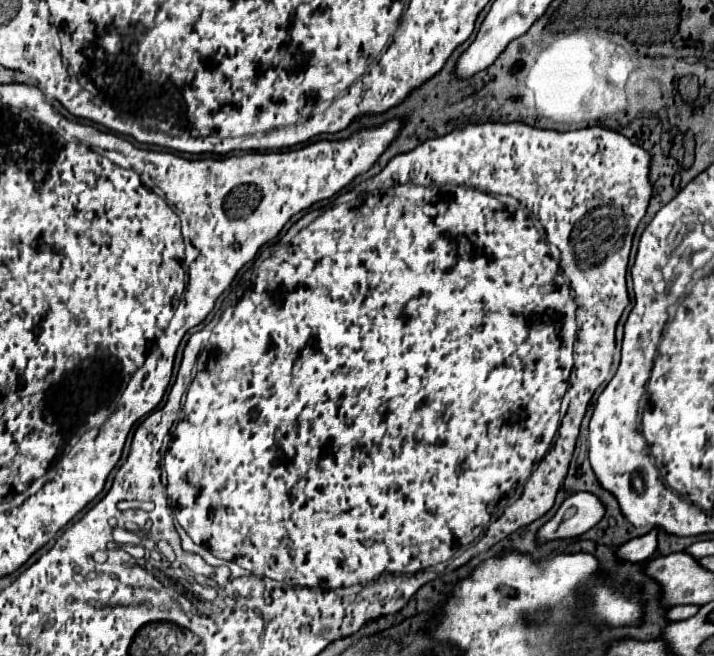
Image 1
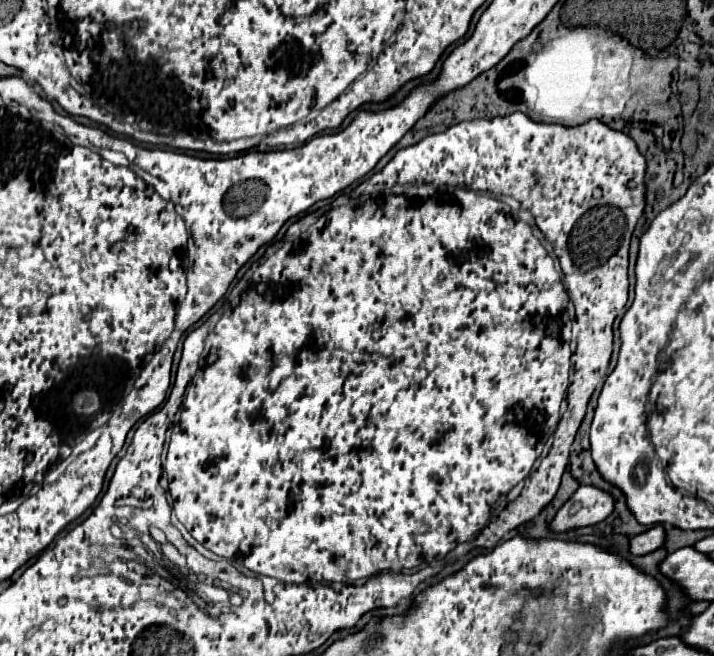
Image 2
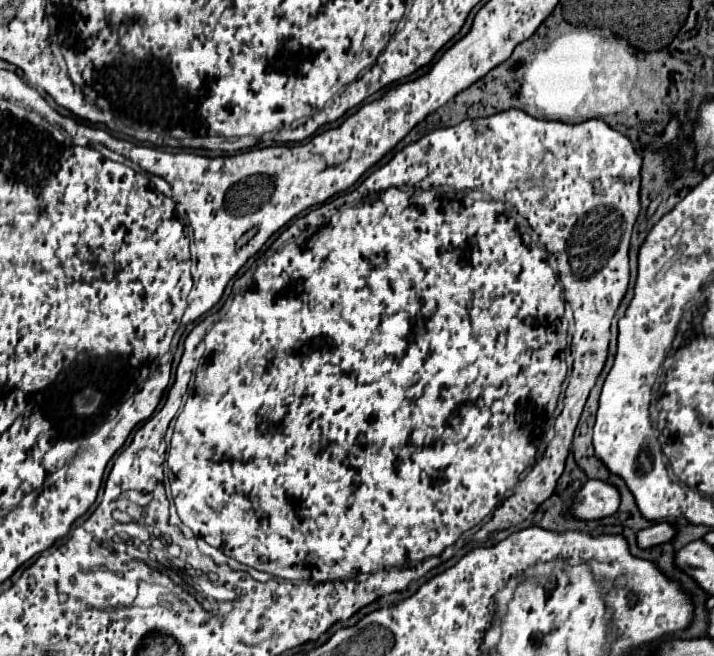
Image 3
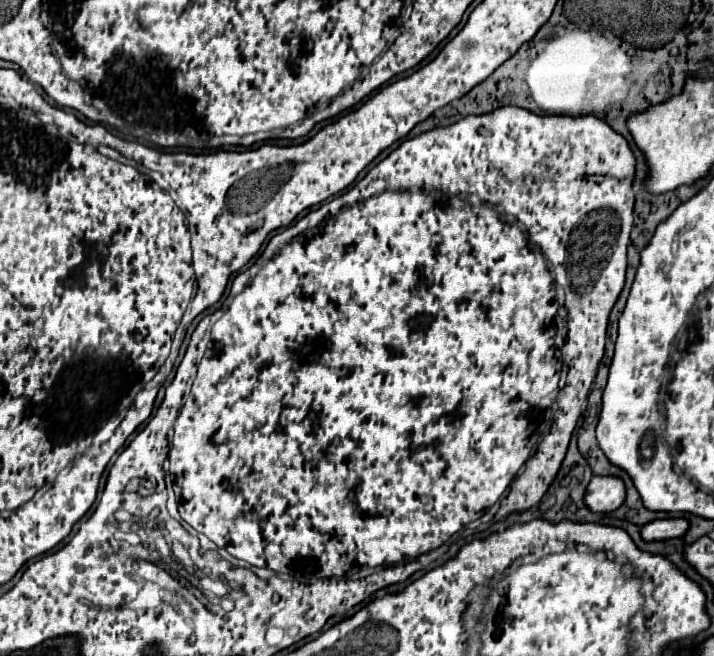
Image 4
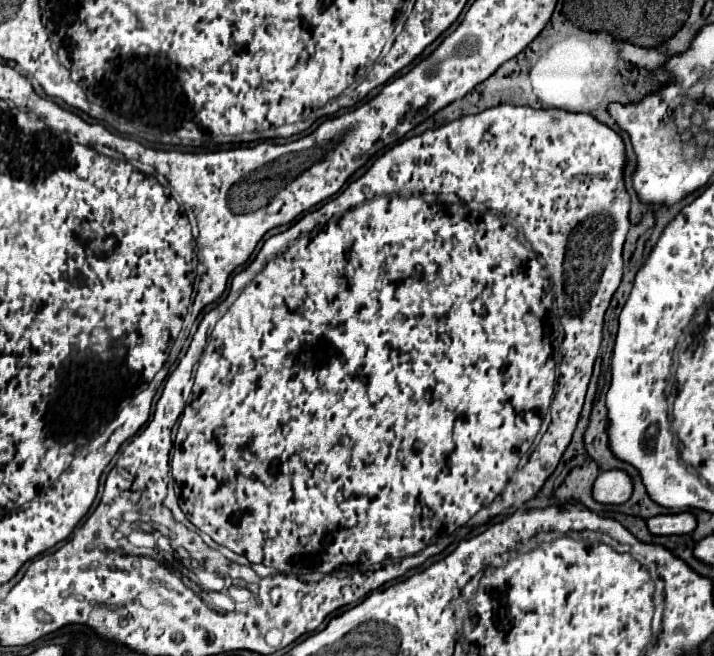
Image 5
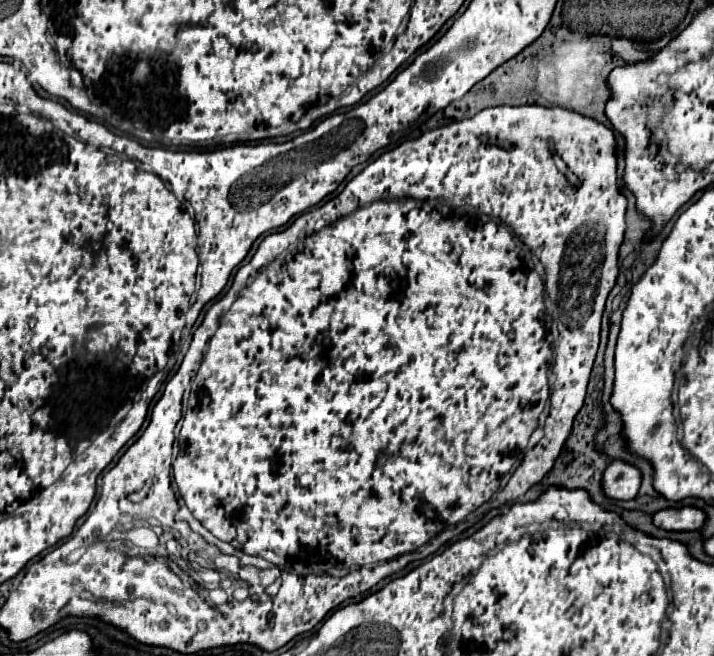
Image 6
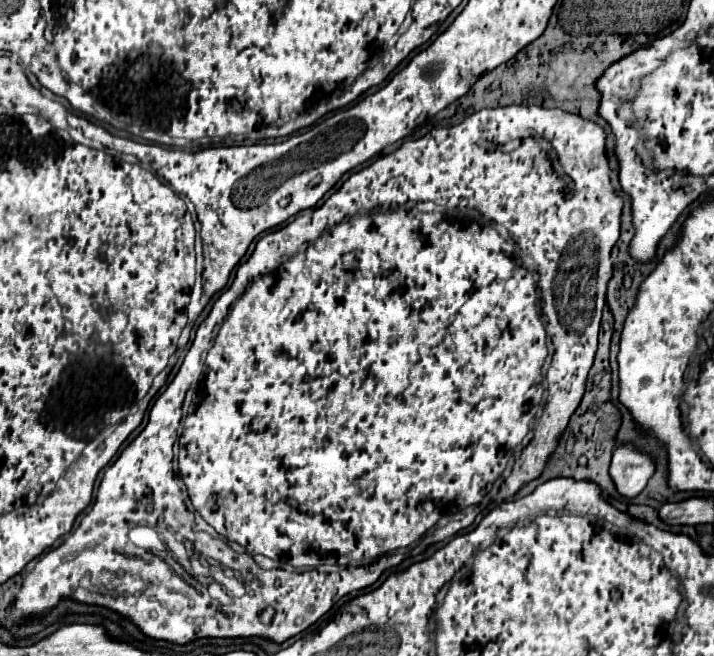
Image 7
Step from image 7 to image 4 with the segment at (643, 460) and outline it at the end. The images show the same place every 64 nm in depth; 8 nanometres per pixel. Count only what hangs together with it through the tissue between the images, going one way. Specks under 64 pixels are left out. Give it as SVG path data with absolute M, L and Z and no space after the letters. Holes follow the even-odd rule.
M594 476L586 488L584 504L592 512L612 512L622 506L626 498L624 482L614 476Z

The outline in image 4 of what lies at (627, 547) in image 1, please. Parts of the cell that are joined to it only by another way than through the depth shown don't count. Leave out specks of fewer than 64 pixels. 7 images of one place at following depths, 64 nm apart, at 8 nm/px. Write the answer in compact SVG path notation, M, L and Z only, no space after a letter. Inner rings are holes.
M664 518L664 520L654 520L646 524L640 530L640 536L644 542L670 540L670 538L680 538L686 530L688 530L688 522L684 518Z

